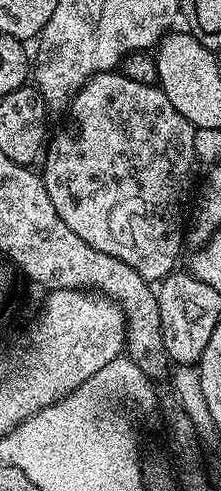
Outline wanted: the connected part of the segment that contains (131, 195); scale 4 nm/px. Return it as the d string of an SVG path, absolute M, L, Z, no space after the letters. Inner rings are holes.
M122 71L98 73L96 77L89 78L71 98L66 113L67 118L64 119L63 126L56 133L54 130L53 140L49 145L51 161L45 162L46 160L44 160L43 169L41 168L43 186L49 193L49 199L53 201L53 207L57 207L57 215L61 215L61 219L65 219L65 224L81 239L85 239L85 243L89 243L89 247L93 247L97 251L105 251L105 255L113 255L117 259L121 259L121 263L129 263L129 267L133 267L133 271L137 271L137 275L141 275L149 282L162 281L176 268L175 260L179 257L179 248L185 245L185 214L188 212L189 202L193 196L191 168L196 168L197 165L193 151L195 126L188 123L185 115L181 115L181 111L177 111L177 107L173 107L173 103L169 103L169 99L163 94L163 90L159 88L158 84L133 83L133 79L126 77Z

